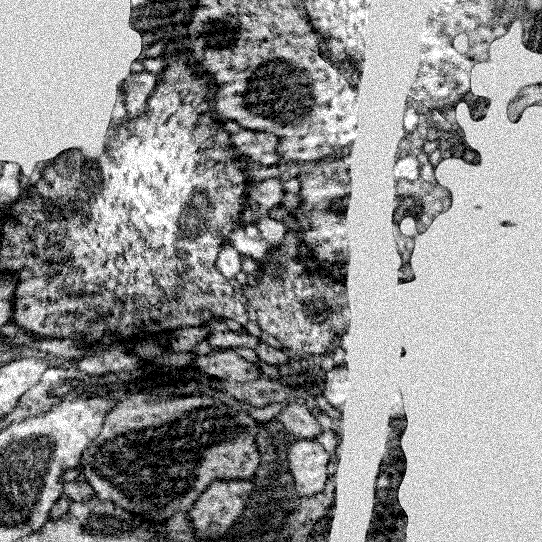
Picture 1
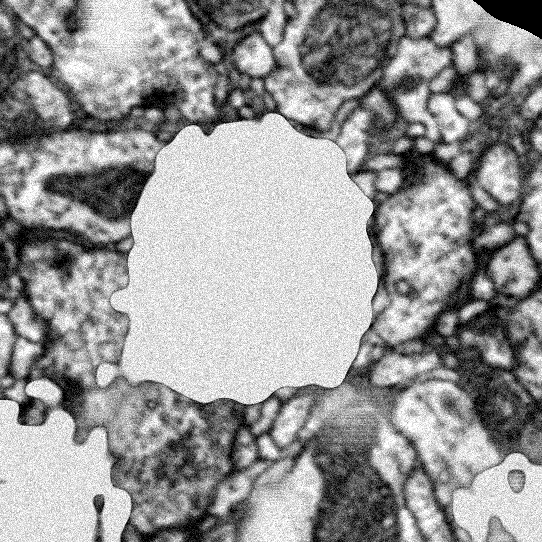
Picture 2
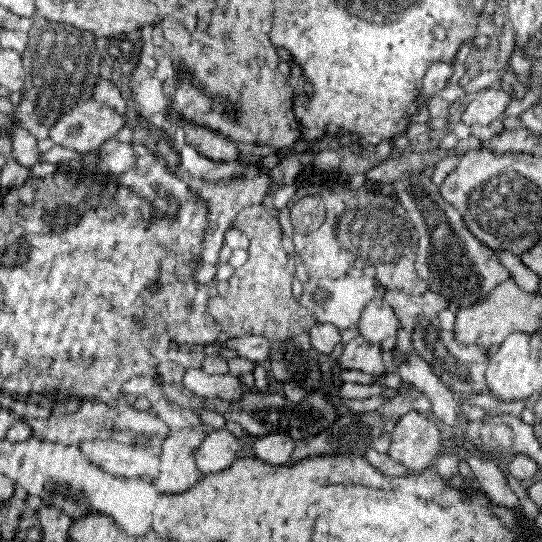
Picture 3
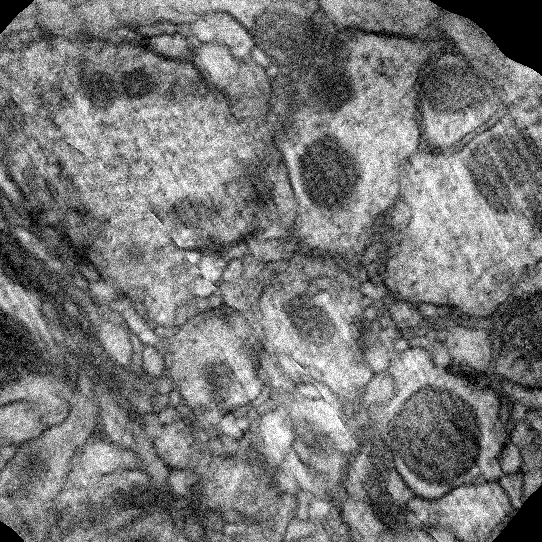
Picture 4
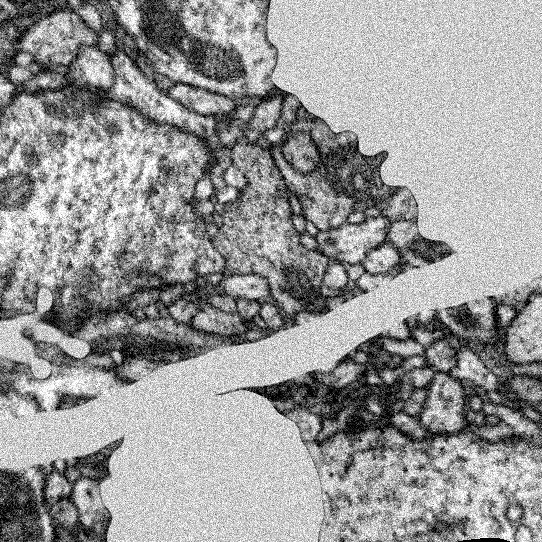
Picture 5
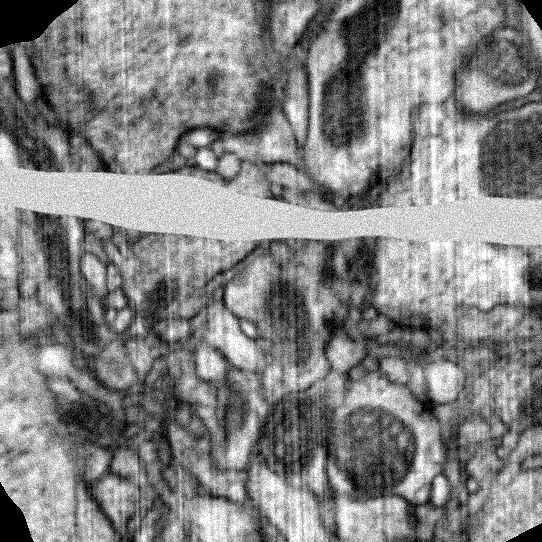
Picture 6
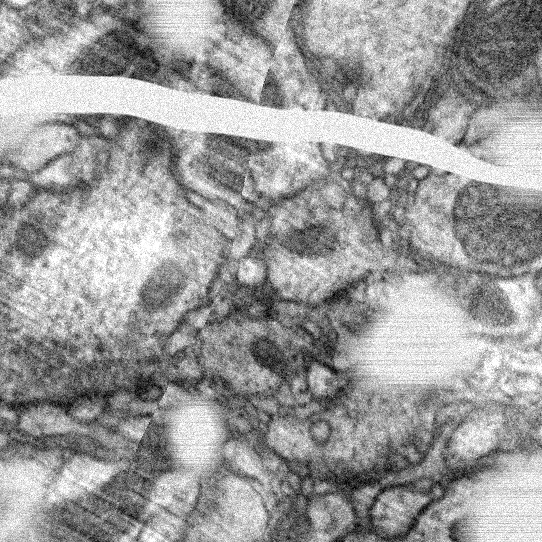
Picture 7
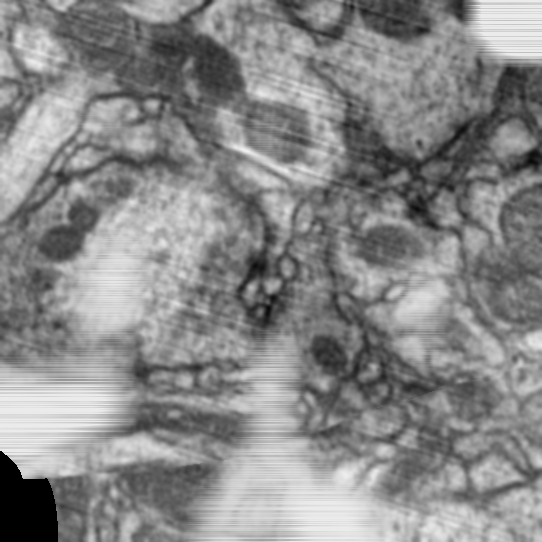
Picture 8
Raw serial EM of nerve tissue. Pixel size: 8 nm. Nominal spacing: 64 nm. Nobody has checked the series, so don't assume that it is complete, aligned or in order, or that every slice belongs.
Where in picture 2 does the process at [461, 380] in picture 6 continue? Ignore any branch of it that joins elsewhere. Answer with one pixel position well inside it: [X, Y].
[254, 56]

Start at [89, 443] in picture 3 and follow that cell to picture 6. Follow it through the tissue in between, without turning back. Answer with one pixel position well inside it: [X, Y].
[35, 261]

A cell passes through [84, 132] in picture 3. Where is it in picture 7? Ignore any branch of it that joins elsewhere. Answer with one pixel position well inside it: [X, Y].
[47, 142]

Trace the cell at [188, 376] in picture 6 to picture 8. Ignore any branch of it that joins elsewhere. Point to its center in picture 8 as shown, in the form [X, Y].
[440, 359]

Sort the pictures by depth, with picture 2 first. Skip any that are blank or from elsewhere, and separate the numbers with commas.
2, 7, 1, 4, 8, 6, 5, 3

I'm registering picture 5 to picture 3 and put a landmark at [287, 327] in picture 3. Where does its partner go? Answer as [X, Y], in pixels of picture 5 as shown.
[294, 268]

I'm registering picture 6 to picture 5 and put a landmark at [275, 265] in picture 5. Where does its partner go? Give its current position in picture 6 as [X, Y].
[164, 277]

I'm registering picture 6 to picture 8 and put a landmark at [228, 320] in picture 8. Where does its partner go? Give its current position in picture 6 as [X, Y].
[156, 137]

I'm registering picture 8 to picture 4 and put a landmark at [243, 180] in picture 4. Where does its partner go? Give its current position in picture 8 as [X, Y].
[229, 199]

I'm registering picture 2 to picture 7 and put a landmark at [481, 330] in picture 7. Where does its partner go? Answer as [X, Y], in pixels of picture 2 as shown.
[413, 105]

